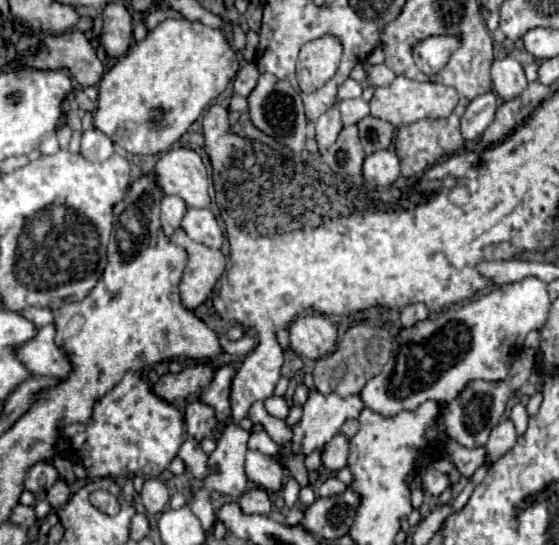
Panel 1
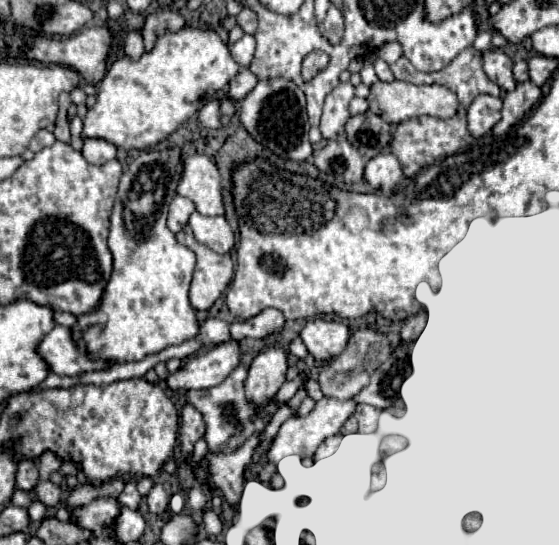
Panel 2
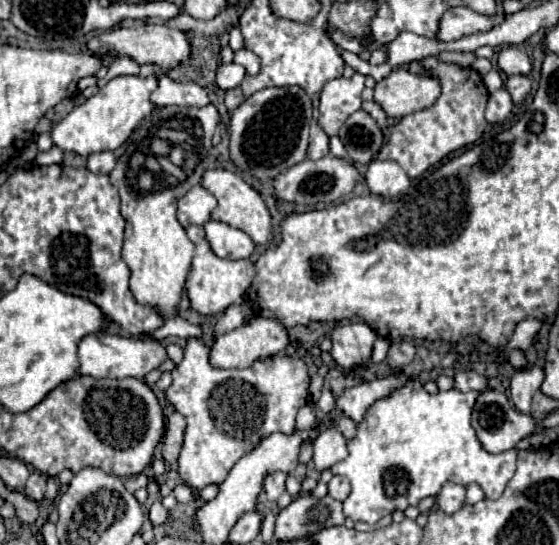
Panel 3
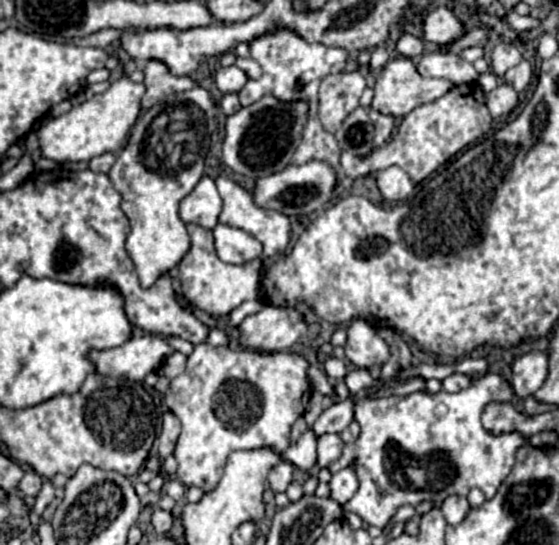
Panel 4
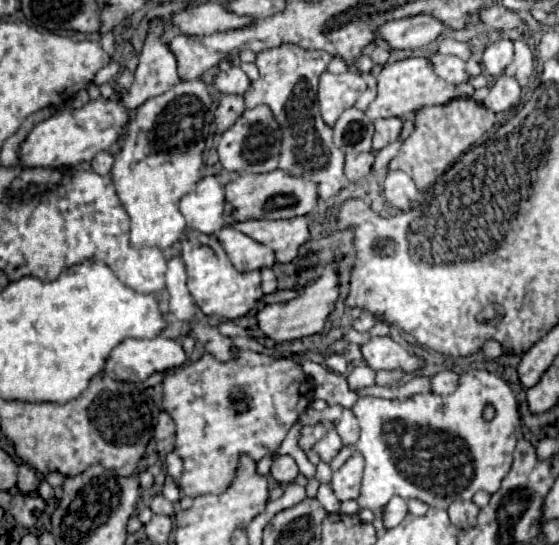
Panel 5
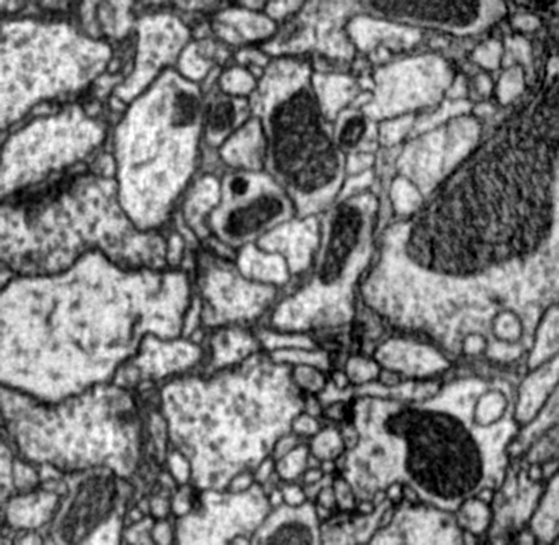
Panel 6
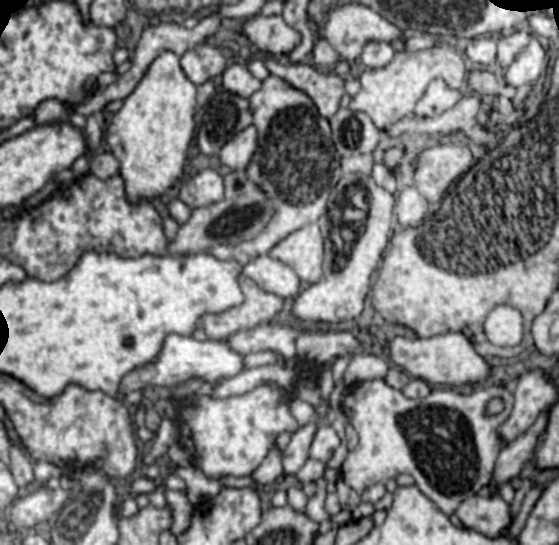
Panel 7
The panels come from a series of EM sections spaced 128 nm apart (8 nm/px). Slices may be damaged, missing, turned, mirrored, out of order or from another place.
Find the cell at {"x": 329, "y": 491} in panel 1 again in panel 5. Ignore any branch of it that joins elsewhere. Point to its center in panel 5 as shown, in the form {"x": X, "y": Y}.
{"x": 346, "y": 483}

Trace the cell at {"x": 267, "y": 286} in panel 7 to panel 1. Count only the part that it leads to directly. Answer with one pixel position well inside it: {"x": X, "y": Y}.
{"x": 199, "y": 224}

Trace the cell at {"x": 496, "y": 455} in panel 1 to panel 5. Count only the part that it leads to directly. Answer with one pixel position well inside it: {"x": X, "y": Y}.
{"x": 531, "y": 367}

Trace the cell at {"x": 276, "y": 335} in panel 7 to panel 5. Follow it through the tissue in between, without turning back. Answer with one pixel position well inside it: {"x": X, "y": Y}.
{"x": 220, "y": 346}

